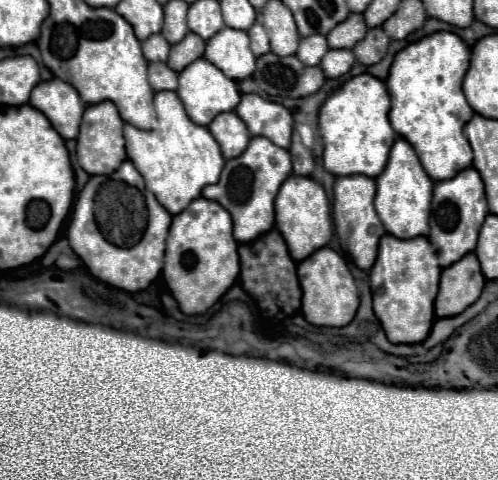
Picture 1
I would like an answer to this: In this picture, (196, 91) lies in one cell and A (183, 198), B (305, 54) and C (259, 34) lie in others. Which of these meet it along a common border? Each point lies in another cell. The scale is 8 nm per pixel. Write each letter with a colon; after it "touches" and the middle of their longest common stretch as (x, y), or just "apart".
A: touches (187, 113)
B: apart
C: apart

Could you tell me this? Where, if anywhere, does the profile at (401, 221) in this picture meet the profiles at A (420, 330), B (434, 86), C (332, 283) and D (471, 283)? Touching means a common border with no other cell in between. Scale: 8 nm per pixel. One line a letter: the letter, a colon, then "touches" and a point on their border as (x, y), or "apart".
A: touches (405, 238)
B: touches (417, 157)
C: apart
D: apart

